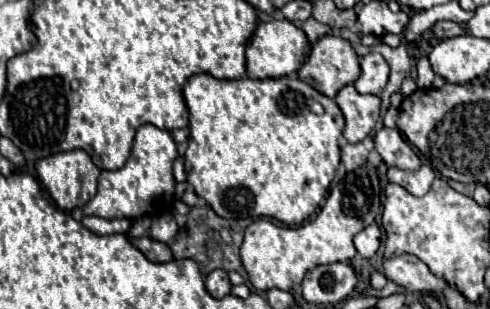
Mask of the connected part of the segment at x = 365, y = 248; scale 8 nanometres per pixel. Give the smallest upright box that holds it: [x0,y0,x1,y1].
[355,223,381,259]

